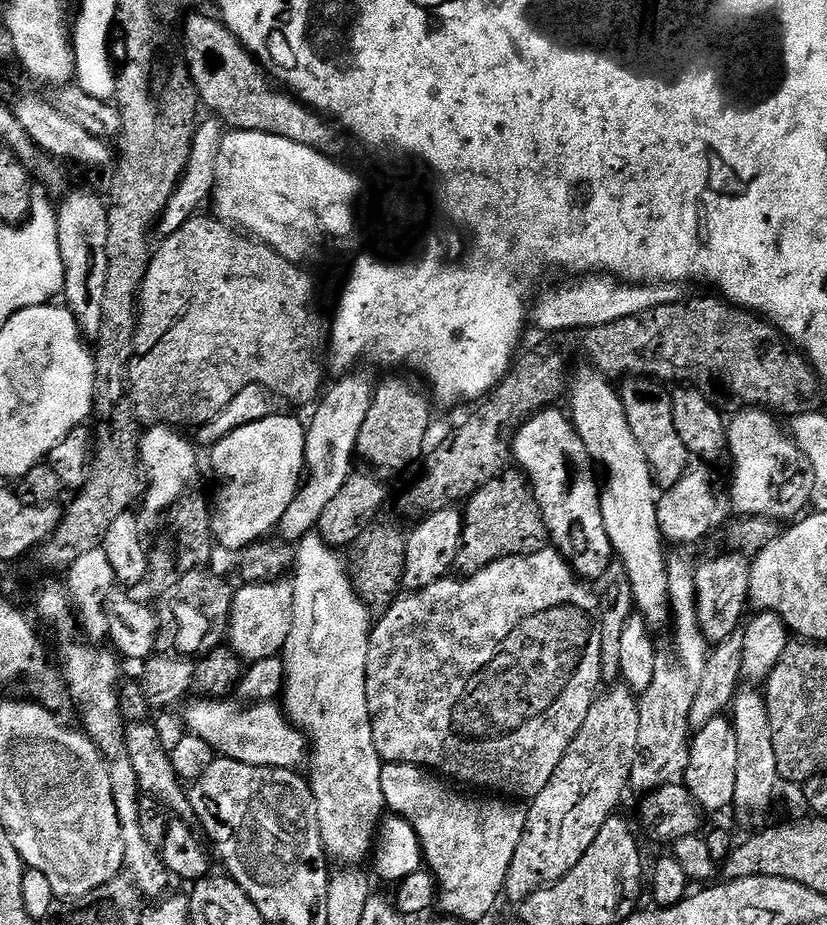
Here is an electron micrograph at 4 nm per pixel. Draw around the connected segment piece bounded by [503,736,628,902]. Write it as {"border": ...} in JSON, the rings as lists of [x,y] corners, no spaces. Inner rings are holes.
{"border":[[[584,736],[574,737],[550,782],[546,782],[543,790],[533,796],[527,805],[524,833],[518,842],[518,850],[514,850],[510,870],[504,879],[503,895],[515,902],[522,902],[530,894],[548,888],[570,874],[582,854],[590,850],[602,826],[617,811],[620,795],[627,784],[620,768],[608,768],[608,772],[604,772],[604,768],[592,768],[592,764],[588,764]]]}

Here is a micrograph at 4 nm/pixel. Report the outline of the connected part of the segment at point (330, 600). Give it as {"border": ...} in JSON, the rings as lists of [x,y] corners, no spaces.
{"border":[[[314,532],[304,536],[297,545],[297,552],[292,558],[292,571],[290,579],[294,597],[291,599],[291,624],[287,632],[287,638],[284,642],[284,651],[282,661],[284,664],[284,680],[282,687],[282,699],[284,698],[283,711],[287,719],[291,721],[297,729],[307,737],[307,743],[310,745],[310,762],[312,760],[312,804],[316,807],[316,824],[320,827],[320,840],[324,843],[324,848],[332,856],[341,856],[343,863],[355,864],[363,861],[363,856],[370,853],[374,848],[374,841],[377,839],[378,825],[385,815],[386,805],[384,796],[380,792],[380,770],[382,761],[376,755],[376,747],[372,745],[372,722],[368,719],[368,699],[364,690],[364,670],[366,668],[366,654],[368,653],[368,638],[370,635],[370,614],[364,607],[364,604],[357,598],[356,592],[352,588],[351,577],[346,571],[343,559],[338,558],[339,553],[325,544],[324,540]]]}

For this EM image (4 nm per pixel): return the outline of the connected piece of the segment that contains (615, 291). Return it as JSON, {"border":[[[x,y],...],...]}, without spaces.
{"border":[[[592,276],[579,284],[576,288],[564,288],[559,294],[546,293],[536,304],[529,309],[529,321],[542,332],[558,332],[580,328],[587,330],[595,326],[613,323],[626,317],[638,316],[644,312],[651,312],[658,307],[672,306],[677,303],[678,292],[675,285],[629,285],[615,282],[613,279],[602,276]]]}

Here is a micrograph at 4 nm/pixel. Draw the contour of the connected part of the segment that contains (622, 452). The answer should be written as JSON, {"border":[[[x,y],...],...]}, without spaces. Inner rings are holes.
{"border":[[[585,366],[586,368],[582,369],[580,373],[576,376],[576,381],[571,381],[570,384],[570,392],[572,388],[572,412],[571,415],[574,417],[574,427],[576,432],[581,436],[582,442],[585,443],[586,450],[591,453],[591,459],[595,461],[597,465],[601,468],[604,467],[604,472],[608,477],[603,477],[602,480],[602,487],[600,490],[600,508],[601,508],[601,518],[602,522],[604,523],[604,530],[605,534],[609,536],[609,542],[612,544],[612,551],[618,557],[620,556],[620,562],[622,564],[622,568],[624,570],[624,574],[626,576],[626,583],[627,589],[629,591],[629,595],[631,596],[632,600],[638,605],[638,614],[642,619],[643,623],[647,626],[658,626],[664,623],[666,620],[669,621],[670,618],[670,604],[669,604],[669,597],[668,597],[668,588],[667,588],[667,574],[666,574],[666,567],[665,561],[662,559],[660,561],[660,544],[662,545],[662,537],[660,531],[657,530],[656,526],[656,501],[658,499],[657,493],[652,493],[654,491],[654,483],[652,481],[652,472],[650,470],[644,471],[644,467],[641,466],[640,460],[637,459],[637,454],[635,453],[635,449],[632,448],[632,439],[631,436],[628,436],[628,426],[627,426],[627,418],[624,416],[624,408],[623,403],[620,400],[620,392],[617,389],[612,389],[613,386],[607,379],[604,379],[599,372],[593,370],[591,367]]]}

